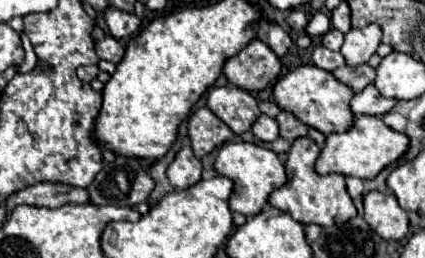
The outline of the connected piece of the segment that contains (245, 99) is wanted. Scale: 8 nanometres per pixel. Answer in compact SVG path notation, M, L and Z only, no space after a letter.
M235 85L215 87L207 95L207 107L225 121L237 135L251 129L251 123L261 115L257 101Z

